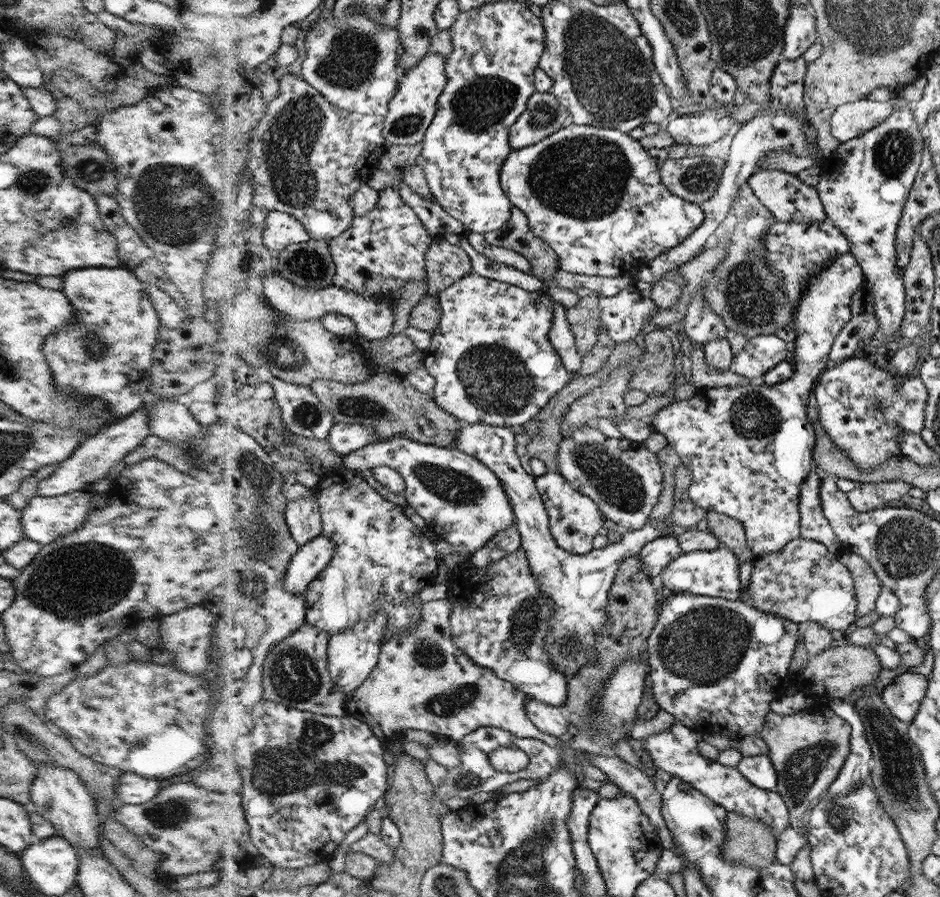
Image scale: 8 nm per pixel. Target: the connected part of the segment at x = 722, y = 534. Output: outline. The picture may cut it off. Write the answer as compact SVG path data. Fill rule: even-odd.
M707 512L706 522L708 529L714 536L718 537L722 546L728 547L742 562L751 560L754 562L757 557L748 548L745 530L740 521L716 512Z

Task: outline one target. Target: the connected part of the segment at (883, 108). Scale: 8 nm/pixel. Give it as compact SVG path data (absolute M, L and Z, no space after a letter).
M868 97L840 105L831 116L831 135L841 143L855 139L880 124L893 111L897 99L876 102Z

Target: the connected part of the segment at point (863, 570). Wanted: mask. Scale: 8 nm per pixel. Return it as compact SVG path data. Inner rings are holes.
M847 552L846 555L840 555L839 560L847 565L854 576L855 597L859 600L859 610L856 612L864 616L875 608L878 595L884 586L874 569L859 554Z

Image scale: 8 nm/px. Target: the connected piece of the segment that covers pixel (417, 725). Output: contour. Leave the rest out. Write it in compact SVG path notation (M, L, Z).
M448 598L428 602L423 619L407 633L392 636L383 644L383 654L371 677L349 696L353 717L372 726L387 743L402 738L408 730L437 733L460 743L481 727L508 731L516 739L530 738L558 750L564 742L540 731L527 716L526 702L531 696L495 675L490 668L476 664L458 644L451 627L455 604Z

